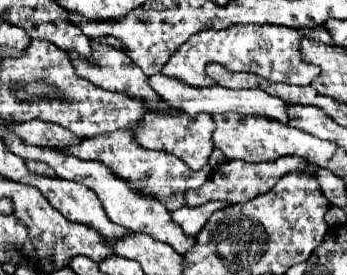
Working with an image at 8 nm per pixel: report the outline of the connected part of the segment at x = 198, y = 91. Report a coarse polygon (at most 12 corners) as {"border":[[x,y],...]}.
{"border":[[163,74],[151,86],[187,114],[239,112],[289,124],[287,104],[263,90],[191,88]]}

